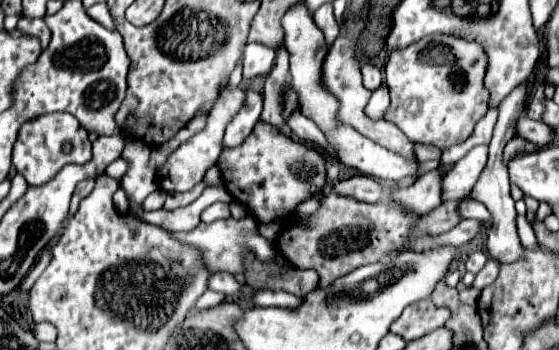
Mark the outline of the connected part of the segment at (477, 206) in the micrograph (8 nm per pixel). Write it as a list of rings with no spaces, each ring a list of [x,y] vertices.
[[[466,199],[462,205],[460,205],[460,213],[464,219],[478,219],[482,223],[488,223],[492,217],[488,215],[488,209],[484,207],[484,203],[476,201],[476,199]]]

